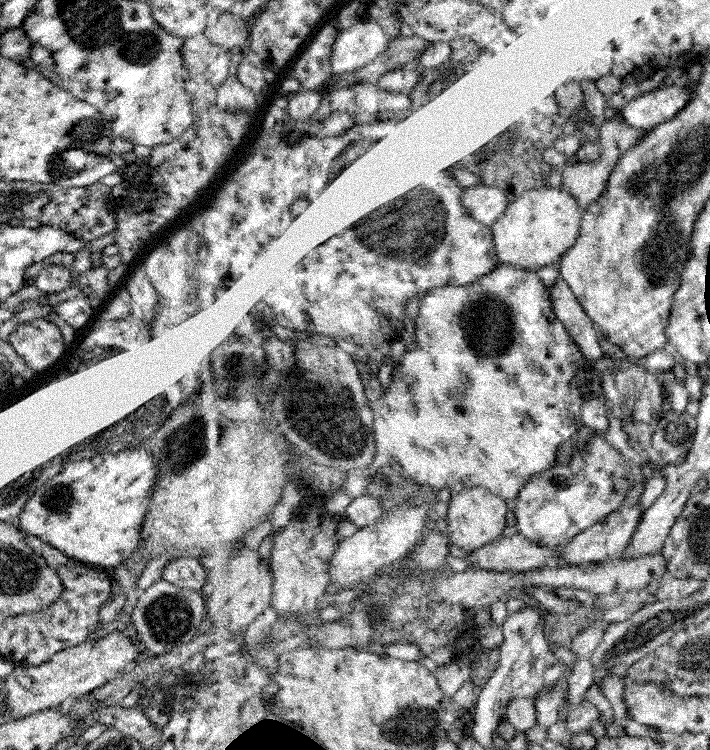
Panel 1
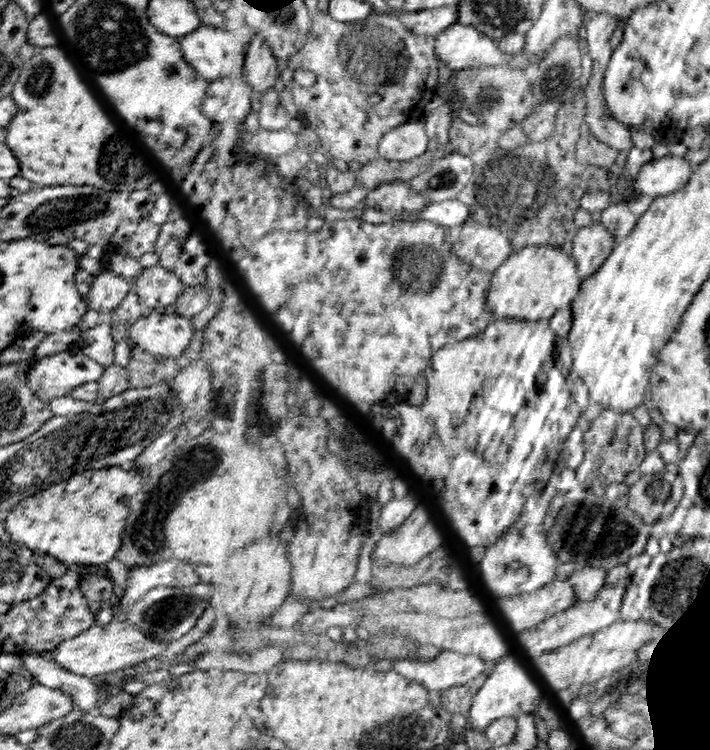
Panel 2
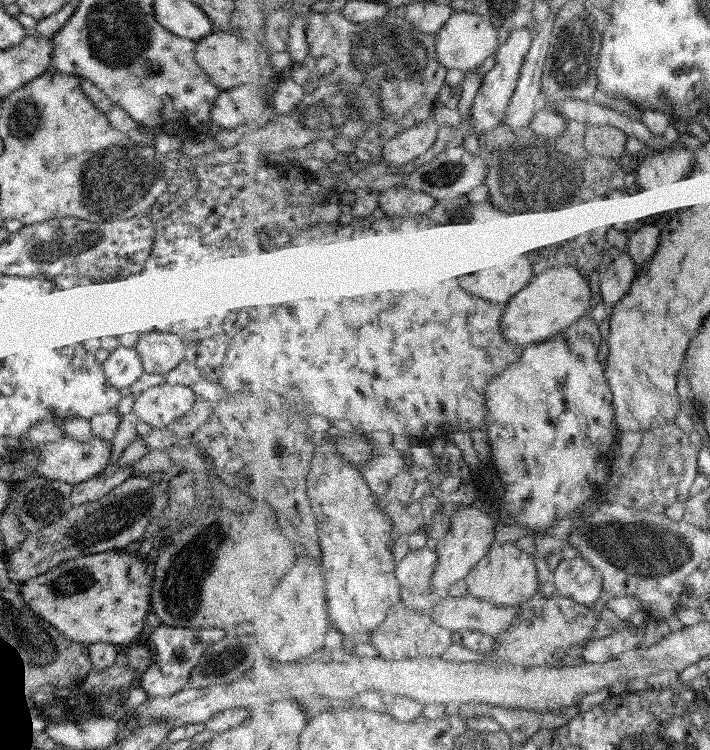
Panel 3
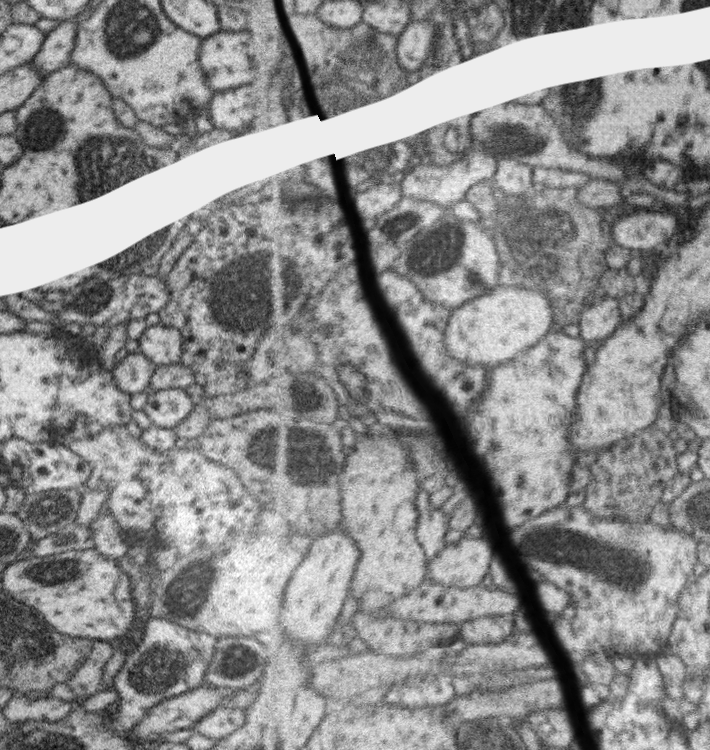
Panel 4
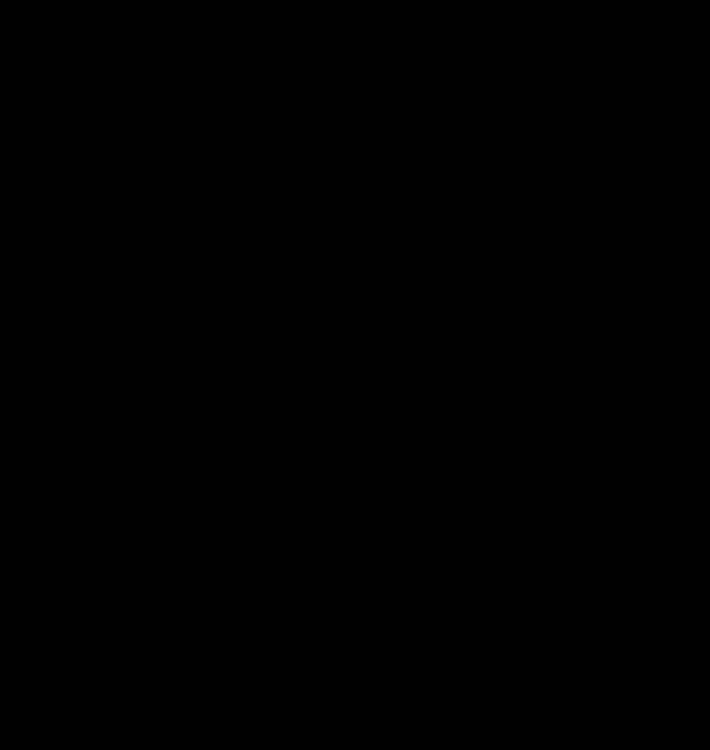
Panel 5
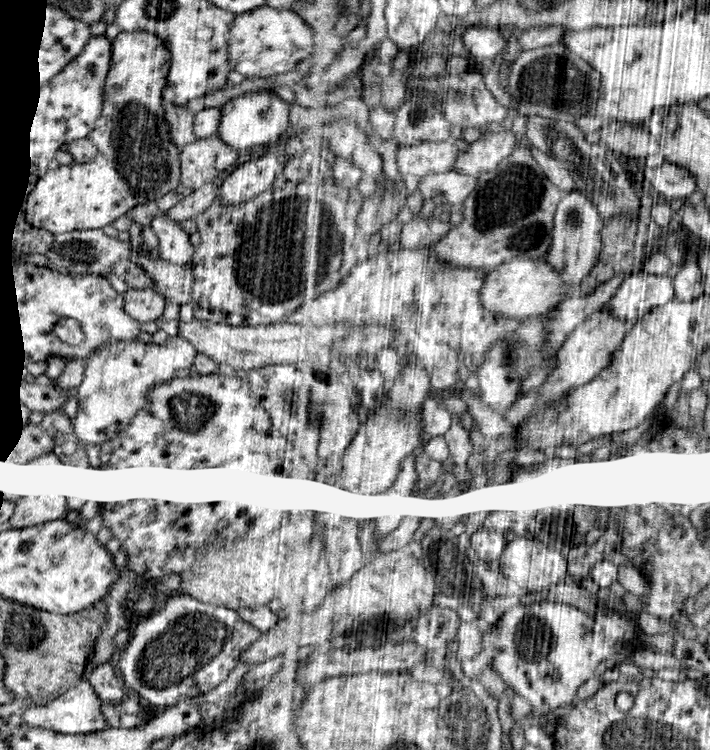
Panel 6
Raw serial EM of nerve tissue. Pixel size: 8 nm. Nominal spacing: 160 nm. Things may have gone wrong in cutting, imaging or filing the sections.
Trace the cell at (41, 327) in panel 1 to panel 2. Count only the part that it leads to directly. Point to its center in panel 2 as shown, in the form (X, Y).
(55, 376)

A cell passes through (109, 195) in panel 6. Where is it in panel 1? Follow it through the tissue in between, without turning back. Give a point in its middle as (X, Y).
(25, 131)

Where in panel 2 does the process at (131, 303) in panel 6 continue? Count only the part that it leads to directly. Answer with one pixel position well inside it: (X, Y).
(105, 292)

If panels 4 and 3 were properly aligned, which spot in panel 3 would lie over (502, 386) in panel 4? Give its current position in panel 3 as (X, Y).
(532, 374)

